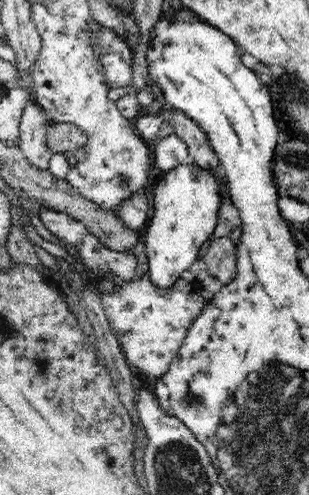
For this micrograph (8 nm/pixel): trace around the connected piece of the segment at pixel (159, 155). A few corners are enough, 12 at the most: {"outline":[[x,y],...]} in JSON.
{"outline":[[170,134],[153,144],[155,165],[163,173],[191,155],[187,143]]}

